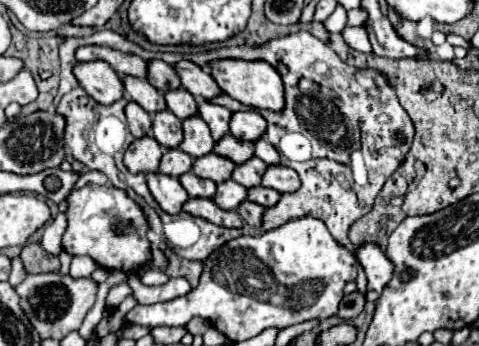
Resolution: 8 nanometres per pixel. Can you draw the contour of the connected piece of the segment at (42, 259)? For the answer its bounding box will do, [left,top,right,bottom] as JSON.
[20,243,60,273]

